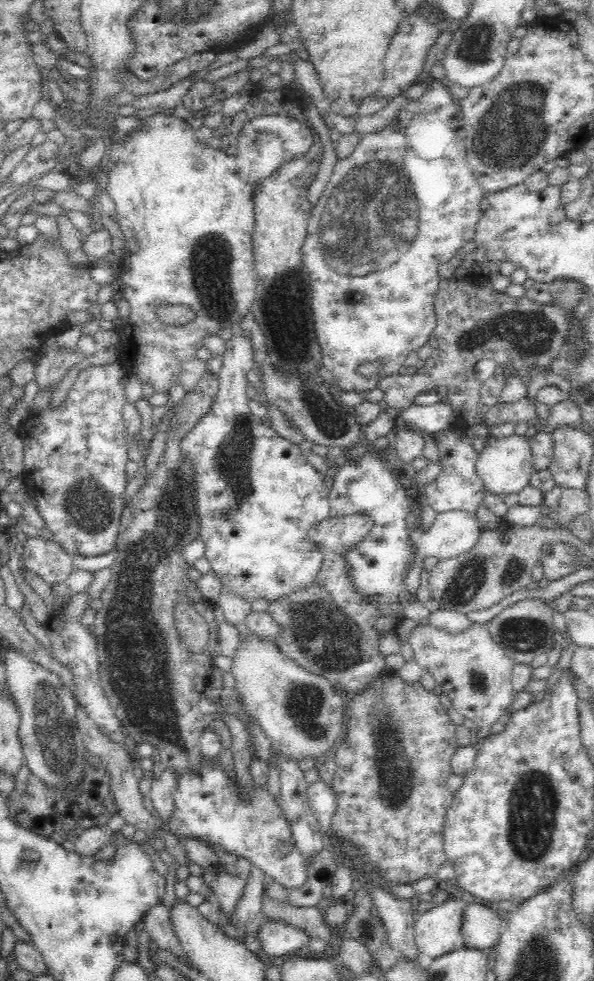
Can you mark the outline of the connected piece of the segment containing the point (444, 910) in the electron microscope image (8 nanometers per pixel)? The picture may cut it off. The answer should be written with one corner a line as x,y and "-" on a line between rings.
454,894
454,900
439,900
434,908
416,915
414,934
422,954
438,959
464,945
461,926
468,902
458,898

